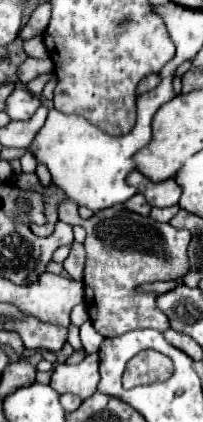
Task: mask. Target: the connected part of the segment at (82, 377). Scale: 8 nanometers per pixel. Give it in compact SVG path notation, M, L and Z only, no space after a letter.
M86 354L86 358L76 366L58 364L52 372L50 386L54 390L58 390L60 394L70 392L70 394L76 394L82 400L86 400L98 388L98 380L100 380L98 362L100 362L98 354Z

